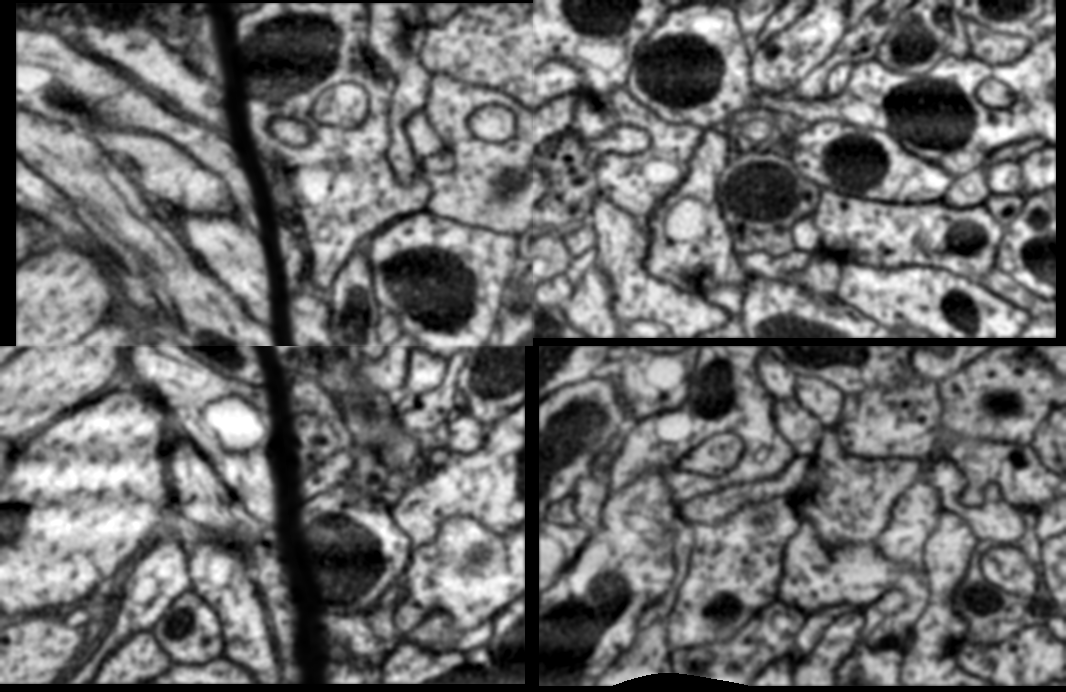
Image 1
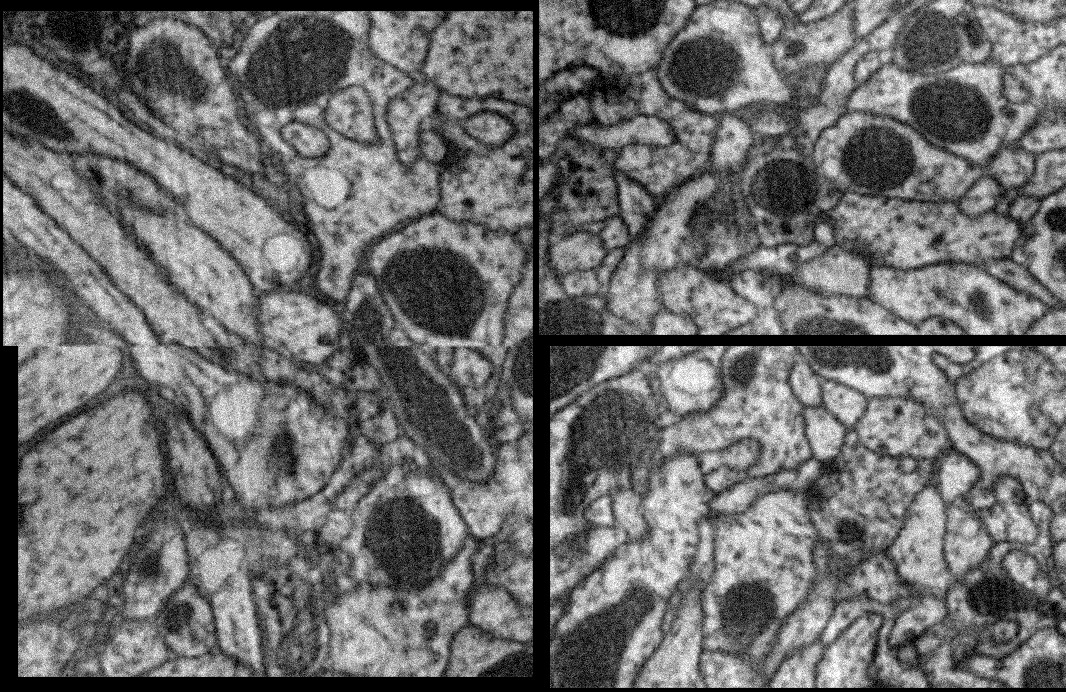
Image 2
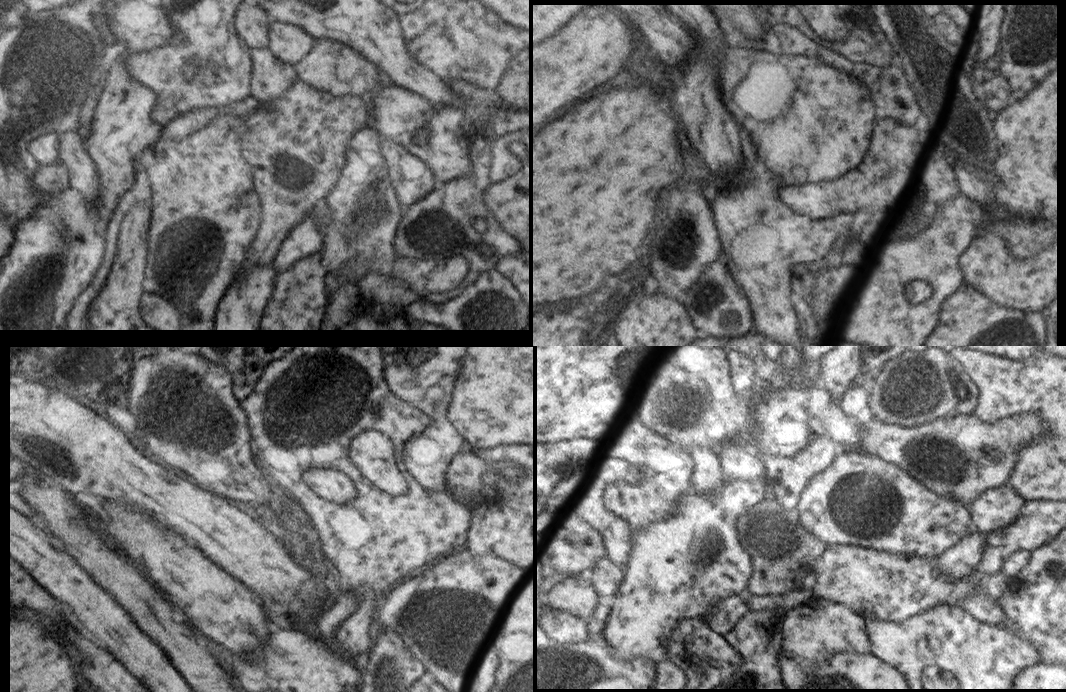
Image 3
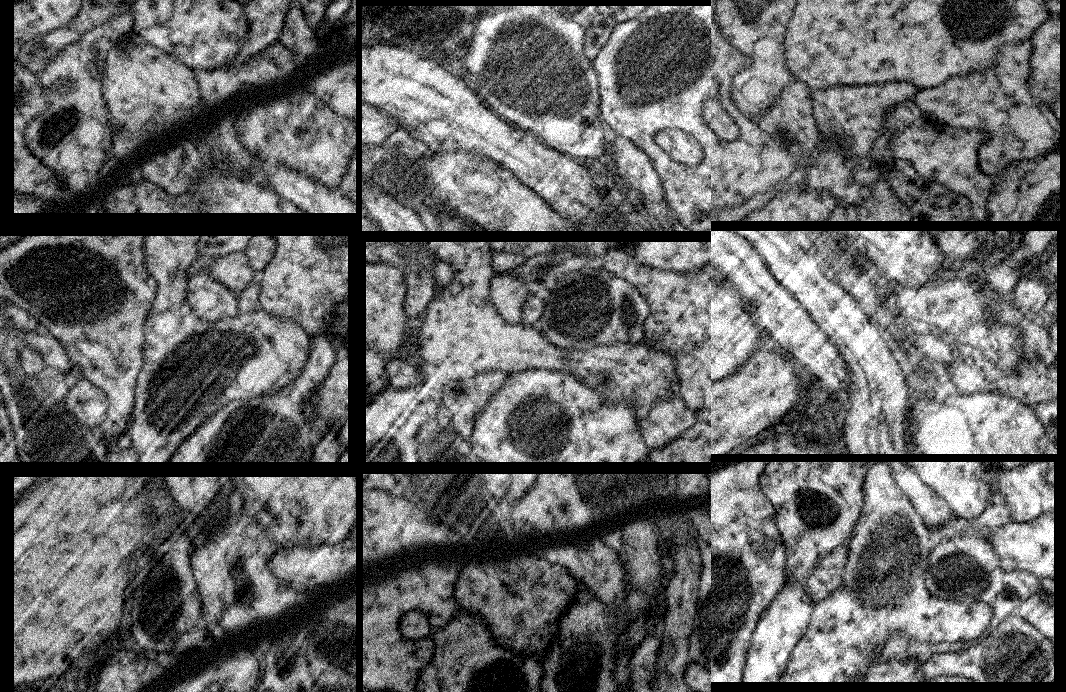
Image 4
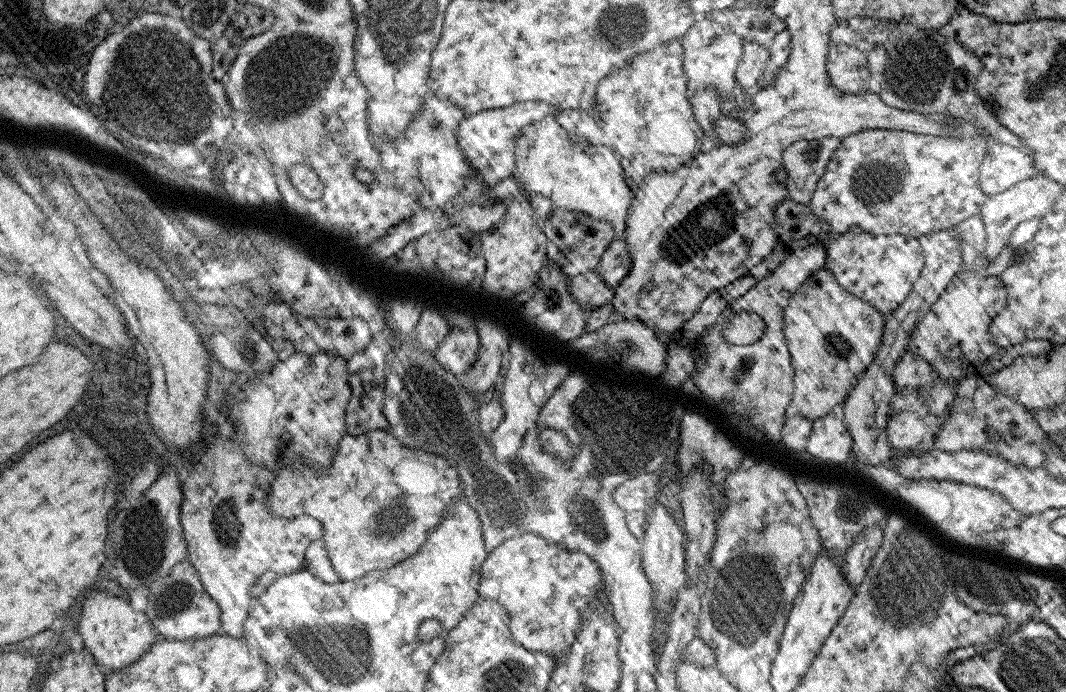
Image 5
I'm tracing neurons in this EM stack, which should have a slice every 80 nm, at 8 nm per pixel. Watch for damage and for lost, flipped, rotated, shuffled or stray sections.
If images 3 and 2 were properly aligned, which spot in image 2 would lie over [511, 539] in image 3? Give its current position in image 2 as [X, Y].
[487, 194]

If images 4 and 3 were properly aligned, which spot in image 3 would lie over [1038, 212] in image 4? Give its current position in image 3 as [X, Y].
[677, 547]

